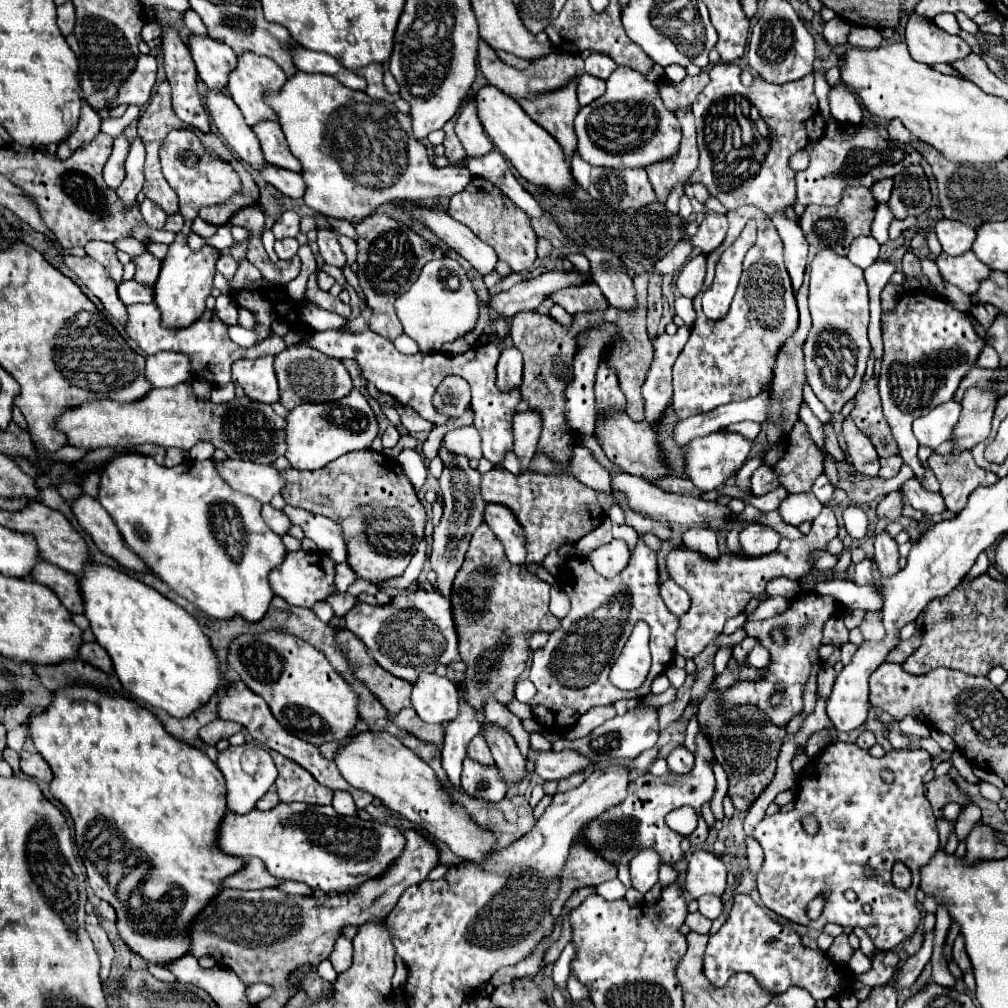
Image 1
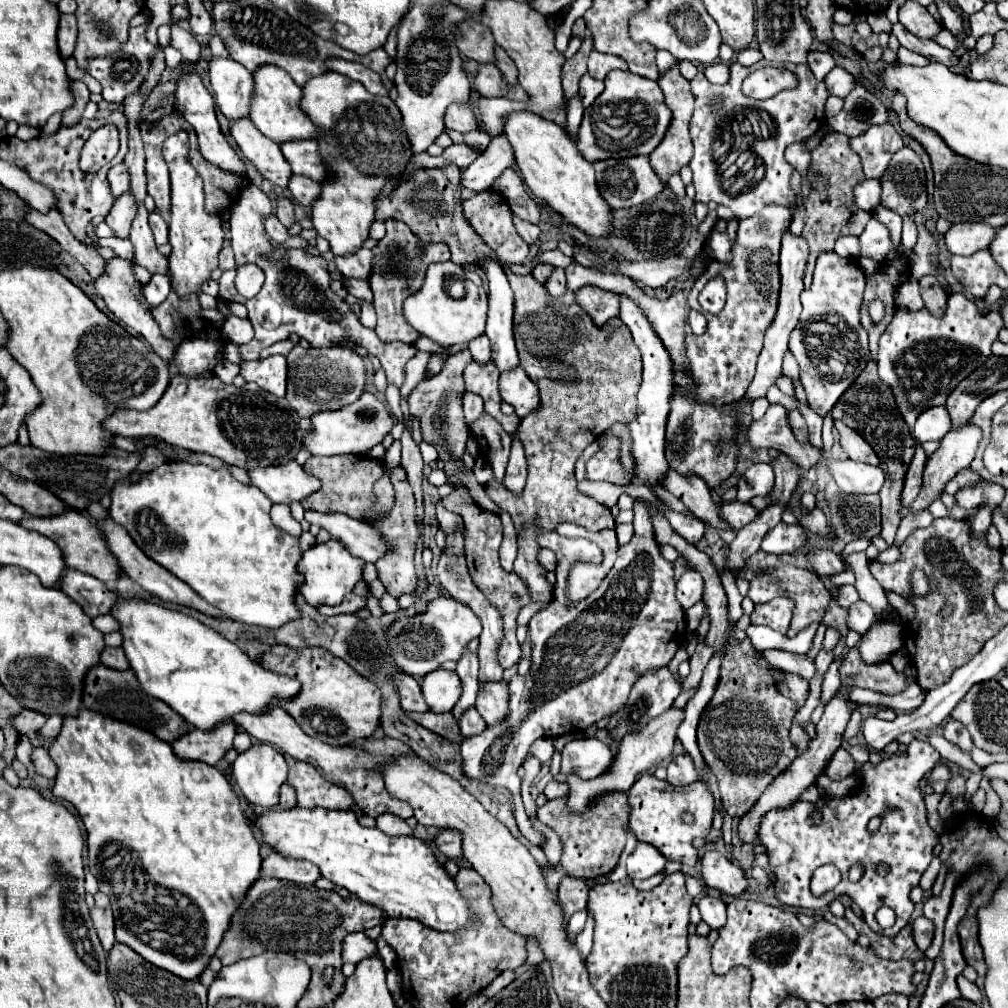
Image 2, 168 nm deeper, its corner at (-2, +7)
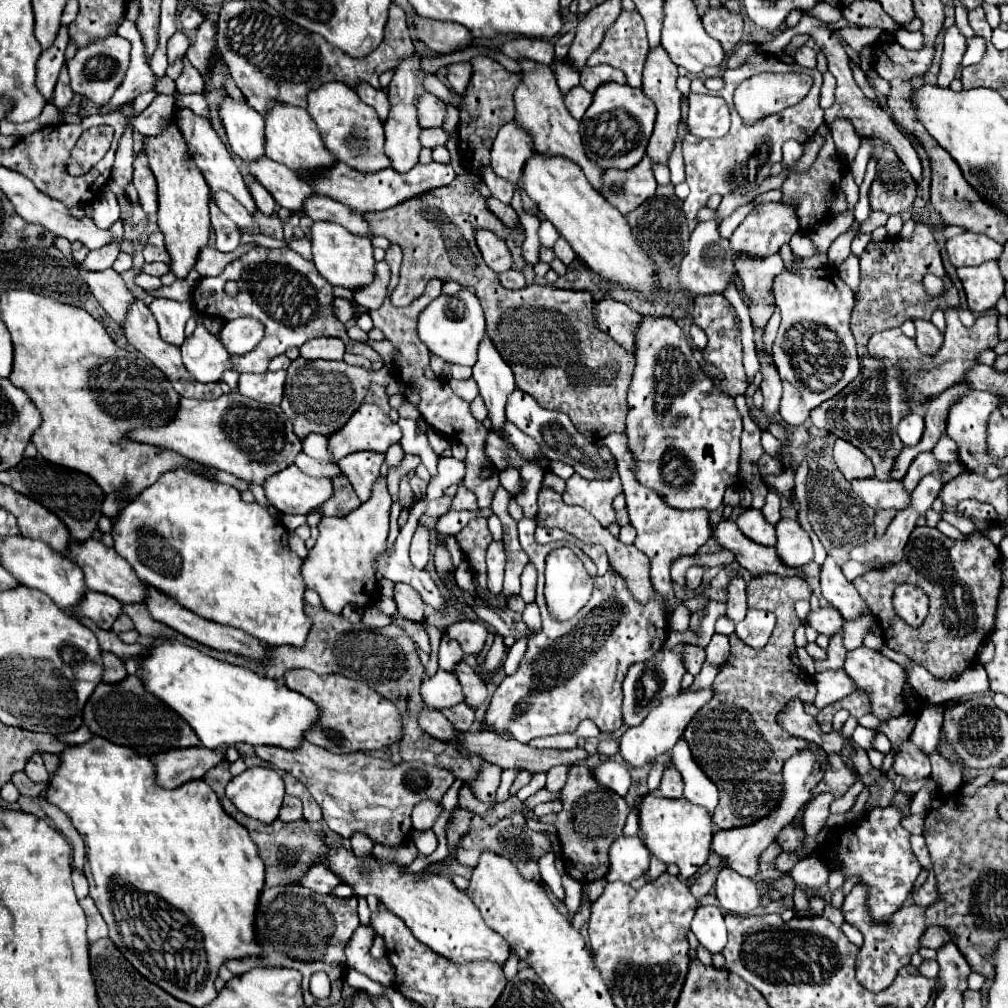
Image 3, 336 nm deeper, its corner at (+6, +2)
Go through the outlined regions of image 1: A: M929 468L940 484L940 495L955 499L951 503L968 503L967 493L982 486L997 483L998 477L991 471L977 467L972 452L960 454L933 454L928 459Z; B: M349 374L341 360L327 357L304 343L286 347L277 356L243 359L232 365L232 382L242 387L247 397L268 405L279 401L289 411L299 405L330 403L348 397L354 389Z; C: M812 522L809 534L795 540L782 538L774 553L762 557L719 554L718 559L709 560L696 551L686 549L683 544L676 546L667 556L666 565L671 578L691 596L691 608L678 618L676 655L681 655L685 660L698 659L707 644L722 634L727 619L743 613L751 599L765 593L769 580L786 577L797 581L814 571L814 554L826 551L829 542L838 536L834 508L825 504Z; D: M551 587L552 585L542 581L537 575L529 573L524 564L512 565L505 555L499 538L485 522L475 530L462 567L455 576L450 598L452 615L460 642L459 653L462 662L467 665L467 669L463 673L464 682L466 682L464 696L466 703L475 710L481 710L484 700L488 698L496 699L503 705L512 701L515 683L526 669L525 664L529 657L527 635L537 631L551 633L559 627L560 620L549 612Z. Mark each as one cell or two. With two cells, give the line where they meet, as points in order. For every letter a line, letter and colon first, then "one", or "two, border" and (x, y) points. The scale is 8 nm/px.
A: one
B: two, border (274, 356), (273, 367), (277, 379), (279, 400)
C: one
D: one

